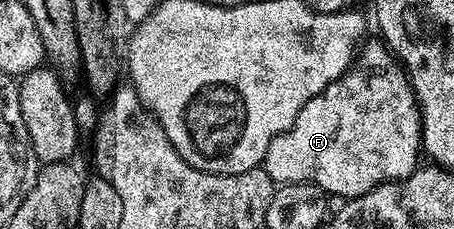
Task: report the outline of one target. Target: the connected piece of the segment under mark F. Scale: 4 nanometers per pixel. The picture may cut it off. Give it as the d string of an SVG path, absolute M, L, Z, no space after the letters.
M366 41L358 48L356 62L332 85L328 85L316 97L300 109L296 121L284 133L280 133L268 145L264 169L276 185L287 183L315 183L327 196L339 195L339 200L355 199L368 193L381 183L393 183L395 179L407 179L419 166L422 151L422 122L414 101L410 79L385 42Z

